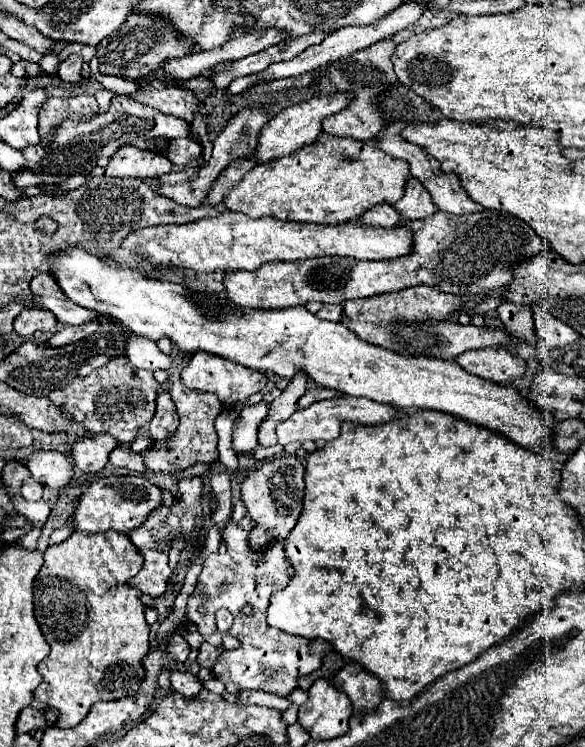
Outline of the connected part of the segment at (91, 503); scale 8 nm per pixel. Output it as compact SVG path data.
M127 474L127 476L103 476L101 480L95 480L87 486L87 490L73 500L73 514L67 518L73 522L73 532L105 532L105 530L117 530L117 532L129 532L137 528L145 516L161 504L161 490L149 482L145 476Z

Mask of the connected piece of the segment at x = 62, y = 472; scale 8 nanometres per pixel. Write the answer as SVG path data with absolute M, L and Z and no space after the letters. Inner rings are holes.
M43 448L33 450L27 456L27 468L31 470L31 476L37 482L53 490L67 486L69 480L73 478L73 464L69 456L57 450L43 450Z

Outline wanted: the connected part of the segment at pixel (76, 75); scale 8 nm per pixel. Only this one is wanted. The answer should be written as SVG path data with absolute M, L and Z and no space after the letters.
M71 54L67 60L61 62L57 74L65 82L79 82L81 80L81 66L83 66L83 58L79 54Z

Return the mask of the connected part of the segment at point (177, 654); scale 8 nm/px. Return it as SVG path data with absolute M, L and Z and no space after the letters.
M175 632L175 634L169 636L167 650L169 650L169 656L171 656L173 660L177 660L177 662L185 662L187 656L189 656L189 650L191 650L191 648L189 648L187 640L185 640L179 632Z

